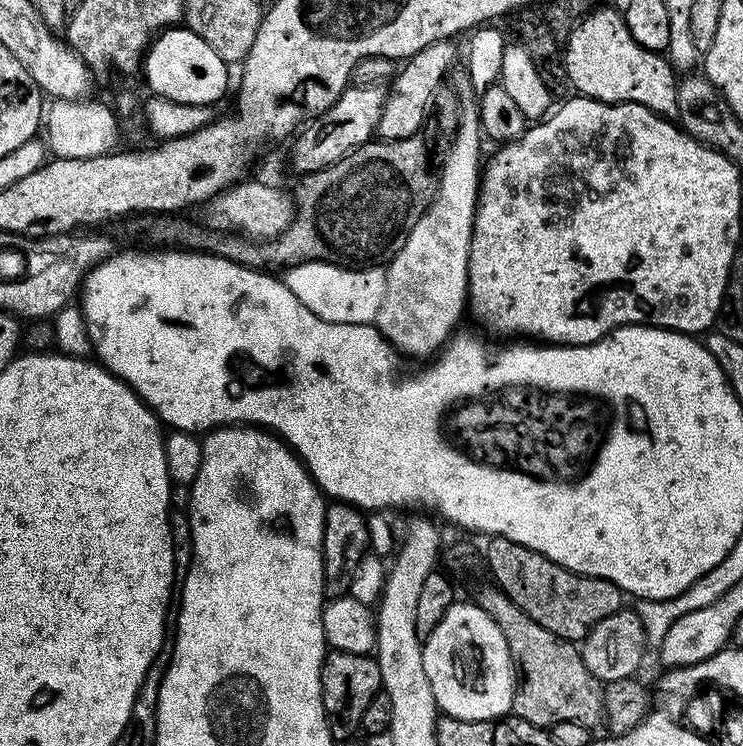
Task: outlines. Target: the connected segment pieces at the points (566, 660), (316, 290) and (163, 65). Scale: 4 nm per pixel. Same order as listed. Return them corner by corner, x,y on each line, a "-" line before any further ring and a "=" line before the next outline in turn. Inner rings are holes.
487,582
477,590
474,603
502,630
512,659
511,715
522,718
539,728
550,730
558,722
578,722
595,729
604,719
604,688
602,681
594,678
582,662
580,649
573,641
564,640
558,634
550,634
546,626
538,626
522,606
518,606
495,583
=
305,262
291,265
282,276
290,291
318,318
335,324
370,324
376,319
380,300
384,296
381,277
368,270
353,270
335,262
=
173,26
151,41
142,61
142,72
148,75
148,84
157,97
178,103
215,105
228,88
230,68
198,34
186,26

